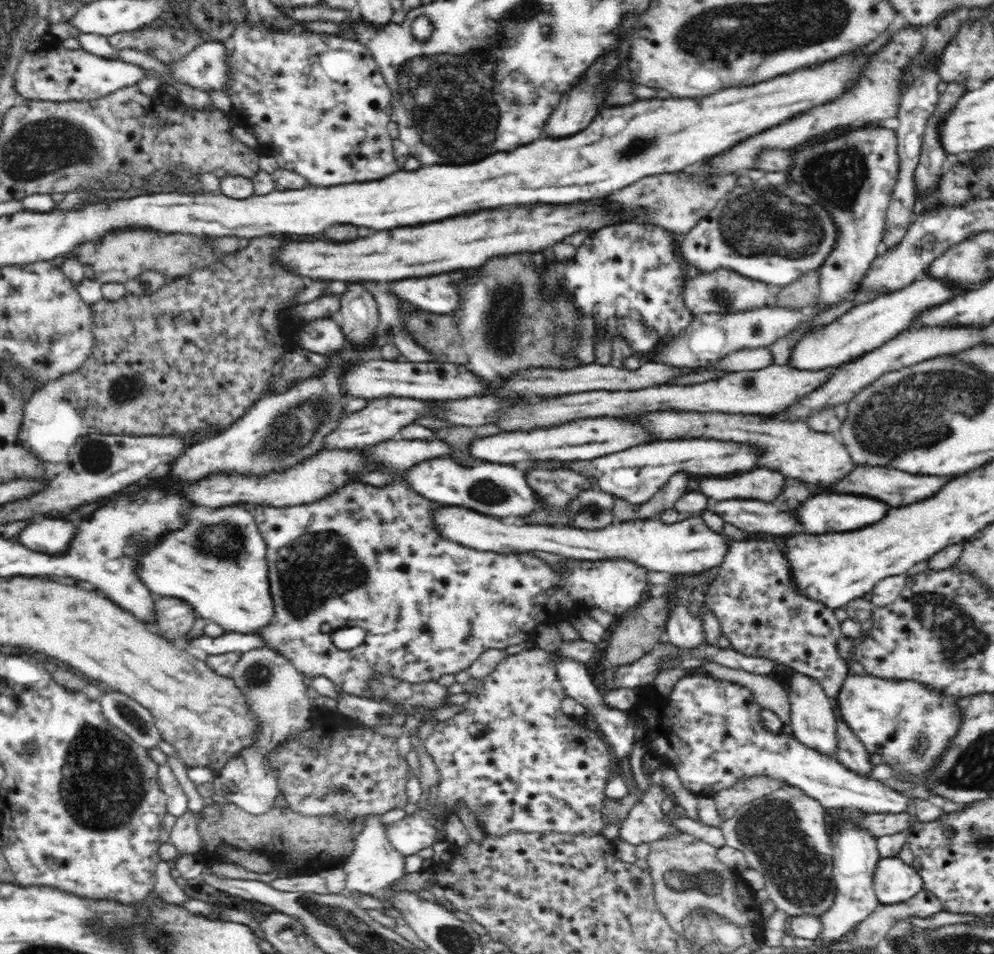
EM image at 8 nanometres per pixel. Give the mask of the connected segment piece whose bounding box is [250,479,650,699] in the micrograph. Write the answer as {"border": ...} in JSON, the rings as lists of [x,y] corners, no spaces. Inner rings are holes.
{"border":[[[394,479],[390,484],[383,487],[359,483],[358,481],[348,483],[327,497],[308,504],[287,507],[255,505],[250,508],[255,516],[260,533],[262,533],[264,541],[266,541],[269,585],[274,607],[272,624],[268,624],[268,628],[262,628],[258,632],[258,635],[262,637],[262,641],[268,644],[268,647],[275,649],[290,660],[290,663],[305,676],[312,678],[326,676],[334,683],[334,687],[338,692],[372,699],[370,682],[372,682],[376,673],[378,675],[380,673],[390,673],[390,675],[400,677],[400,679],[407,680],[411,684],[434,682],[443,674],[455,675],[461,670],[466,670],[486,650],[492,648],[506,649],[526,640],[527,642],[532,641],[536,637],[535,632],[538,625],[550,624],[557,626],[564,623],[564,614],[552,614],[552,608],[560,610],[560,612],[566,612],[566,614],[572,614],[572,608],[578,602],[582,602],[586,606],[598,606],[598,608],[609,612],[618,619],[624,616],[628,610],[636,607],[636,604],[642,600],[642,594],[650,587],[646,577],[648,570],[639,565],[631,565],[625,559],[608,559],[604,561],[576,559],[564,563],[548,564],[530,553],[502,554],[465,547],[463,544],[444,539],[438,531],[434,531],[434,525],[432,525],[432,514],[436,510],[434,506],[438,506],[436,501],[428,500],[416,493],[402,479]],[[356,625],[366,630],[364,643],[352,648],[352,650],[340,650],[334,646],[334,642],[329,636],[331,630],[336,632],[340,628]]]}

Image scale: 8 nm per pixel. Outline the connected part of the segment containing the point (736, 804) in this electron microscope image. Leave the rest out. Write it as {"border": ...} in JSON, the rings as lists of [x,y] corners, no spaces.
{"border":[[[744,776],[734,786],[722,789],[713,796],[722,820],[732,818],[742,806],[750,806],[756,799],[776,792],[781,781],[768,776]]]}

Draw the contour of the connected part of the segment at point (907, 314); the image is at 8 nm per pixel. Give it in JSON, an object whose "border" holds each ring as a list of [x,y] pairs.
{"border":[[[926,276],[898,291],[882,294],[871,301],[852,307],[827,325],[806,331],[792,347],[788,365],[805,371],[839,367],[856,356],[880,348],[888,340],[896,338],[901,331],[908,330],[911,322],[924,309],[947,303],[947,300],[962,293],[964,292],[956,292],[946,281]]]}

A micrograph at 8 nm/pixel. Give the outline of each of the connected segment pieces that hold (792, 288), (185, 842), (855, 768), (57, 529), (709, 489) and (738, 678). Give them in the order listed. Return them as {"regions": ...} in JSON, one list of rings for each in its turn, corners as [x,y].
{"regions":[[[[818,270],[802,274],[796,282],[782,287],[778,294],[778,302],[772,300],[773,304],[792,309],[801,309],[814,304],[819,294],[819,279]]],[[[187,810],[182,816],[177,817],[169,841],[178,849],[178,856],[201,851],[198,822],[200,811]]],[[[839,717],[836,718],[836,740],[838,741],[838,752],[835,756],[838,761],[860,776],[870,775],[873,770],[872,762],[870,762],[872,755]]],[[[42,520],[32,522],[20,532],[20,542],[36,552],[44,554],[64,554],[70,548],[76,528],[67,520]]],[[[758,466],[752,471],[746,471],[746,474],[741,473],[738,478],[698,478],[698,486],[711,502],[724,499],[760,499],[774,503],[788,481],[781,472]]],[[[706,662],[706,664],[702,664],[698,668],[701,669],[699,674],[710,675],[748,688],[760,706],[771,712],[775,712],[784,725],[790,724],[788,694],[785,688],[780,686],[778,682],[767,677],[767,675],[752,674],[743,670],[731,669],[714,662]]]]}

